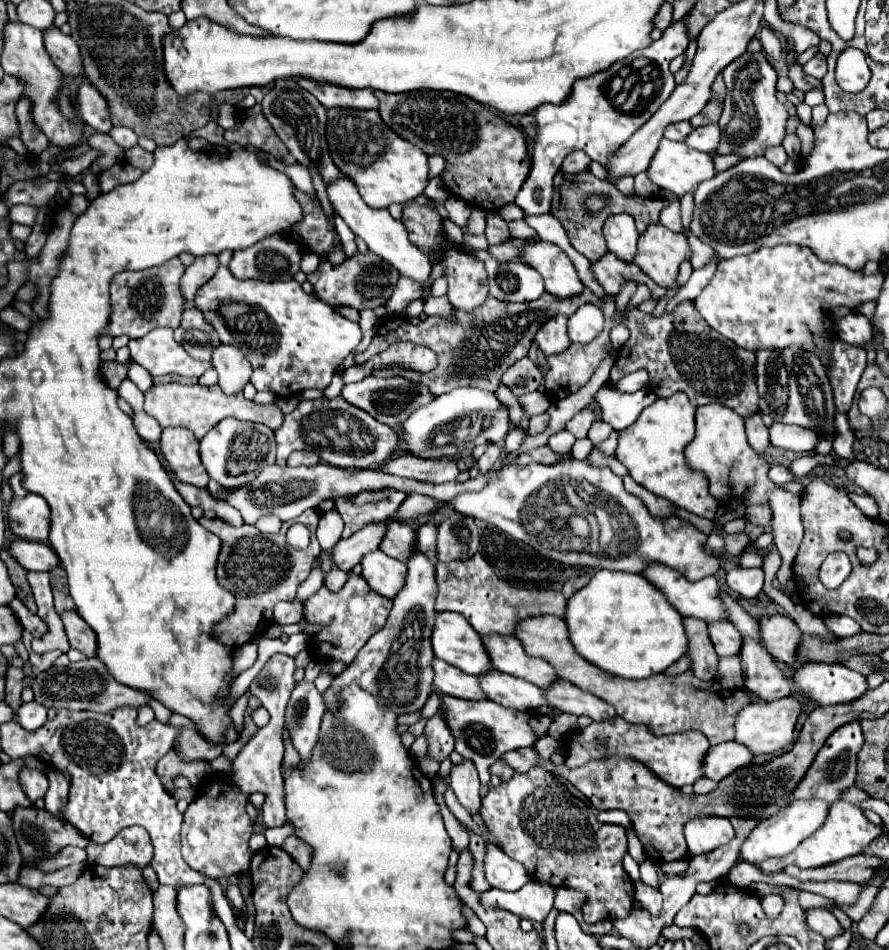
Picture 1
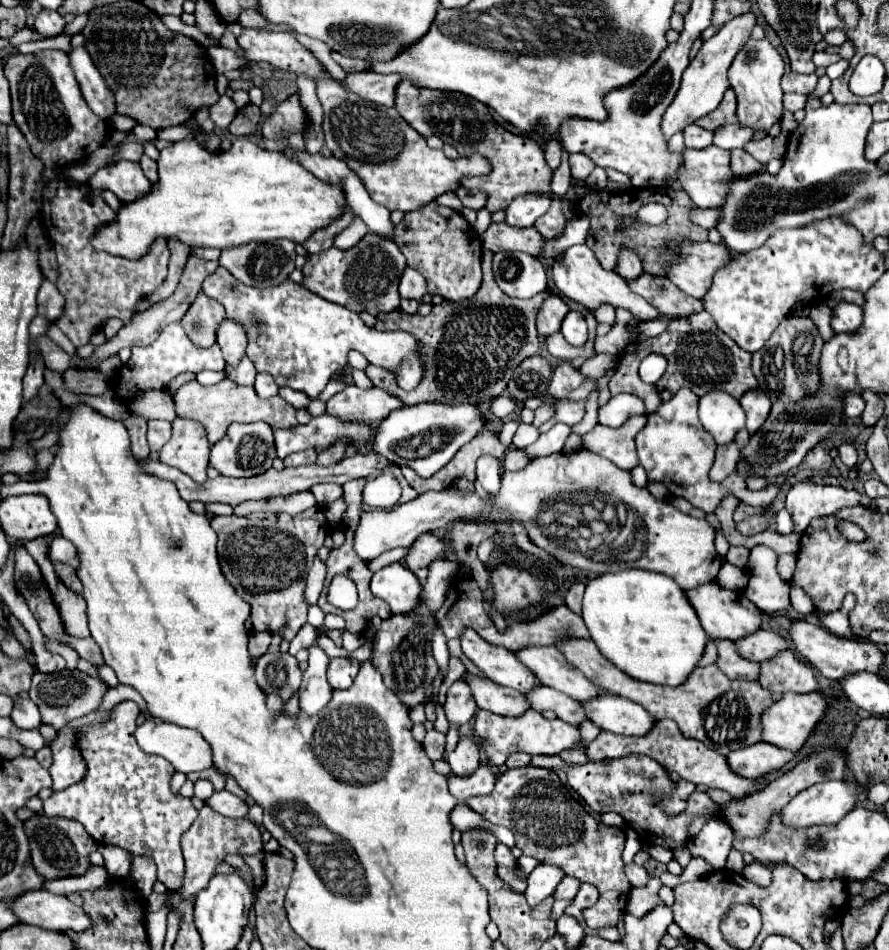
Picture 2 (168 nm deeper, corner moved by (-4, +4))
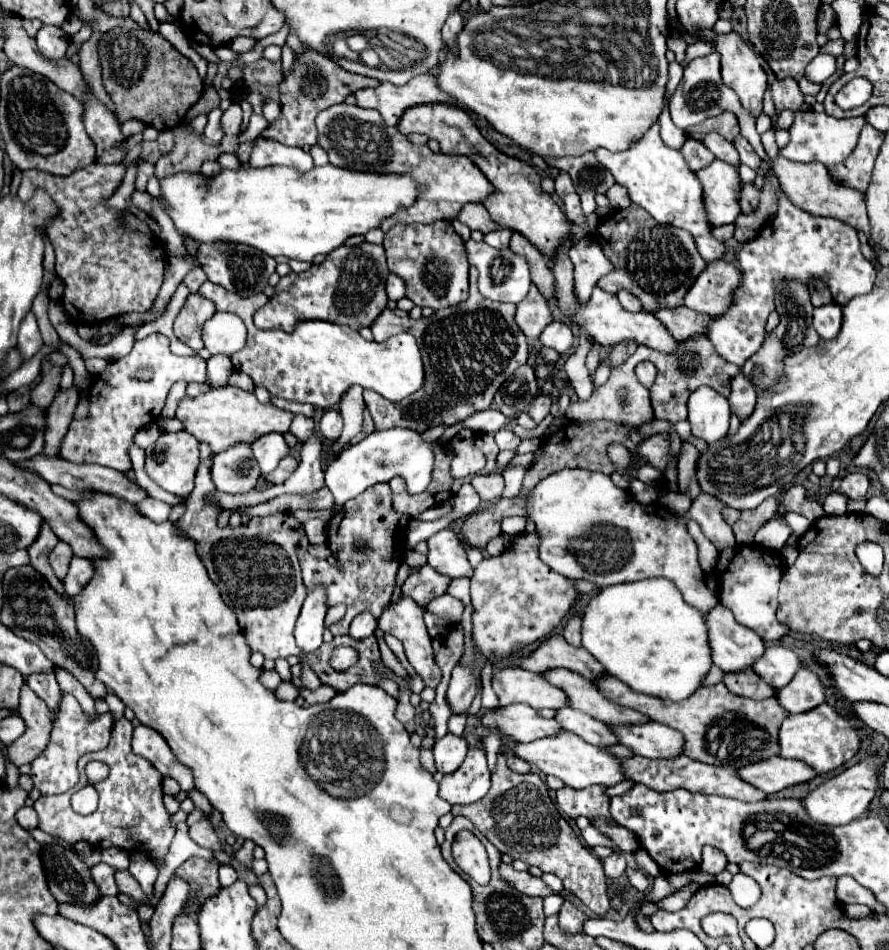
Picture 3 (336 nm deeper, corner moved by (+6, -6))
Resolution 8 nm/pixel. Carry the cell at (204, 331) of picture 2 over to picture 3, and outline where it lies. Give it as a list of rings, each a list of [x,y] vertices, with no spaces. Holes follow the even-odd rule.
[[[190,294],[174,322],[176,338],[194,350],[204,348],[200,338],[202,326],[210,316],[214,316],[214,312],[214,304],[208,298],[202,298],[200,294]]]

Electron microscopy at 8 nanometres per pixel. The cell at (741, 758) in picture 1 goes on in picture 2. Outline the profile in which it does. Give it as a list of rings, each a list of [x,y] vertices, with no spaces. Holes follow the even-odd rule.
[[[758,742],[748,748],[740,748],[728,754],[730,768],[744,778],[760,778],[778,772],[786,762],[794,758],[794,752],[778,748],[768,742]]]

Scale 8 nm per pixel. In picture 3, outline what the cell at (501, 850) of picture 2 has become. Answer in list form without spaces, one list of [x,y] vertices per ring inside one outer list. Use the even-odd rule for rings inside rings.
[[[500,864],[500,876],[502,876],[502,880],[506,880],[510,886],[514,886],[524,896],[542,896],[544,898],[544,896],[552,894],[552,890],[548,886],[544,886],[544,882],[540,878],[534,878],[528,872],[518,872],[510,864]]]

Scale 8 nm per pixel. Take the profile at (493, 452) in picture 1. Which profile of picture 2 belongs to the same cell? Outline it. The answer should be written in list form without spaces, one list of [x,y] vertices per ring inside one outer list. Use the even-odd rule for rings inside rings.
[[[488,456],[480,458],[478,468],[476,468],[476,476],[478,476],[478,484],[488,494],[496,494],[500,490],[500,460],[494,460]]]

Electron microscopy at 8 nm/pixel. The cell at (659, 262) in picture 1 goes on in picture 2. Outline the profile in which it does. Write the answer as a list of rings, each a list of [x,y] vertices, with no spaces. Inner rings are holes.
[[[684,240],[678,262],[668,268],[668,278],[688,296],[704,298],[706,290],[712,286],[712,276],[728,264],[732,258],[730,250],[720,242],[688,242]]]

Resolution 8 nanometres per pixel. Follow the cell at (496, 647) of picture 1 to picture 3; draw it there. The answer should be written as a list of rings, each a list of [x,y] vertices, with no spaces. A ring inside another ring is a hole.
[[[552,668],[552,670],[546,670],[542,674],[542,678],[548,684],[558,686],[568,696],[568,706],[570,708],[580,710],[580,712],[584,712],[592,718],[598,718],[606,724],[640,724],[640,722],[648,722],[648,718],[642,716],[640,712],[636,712],[632,708],[618,706],[618,704],[606,700],[588,678],[582,678],[580,674],[576,674],[572,670]]]

